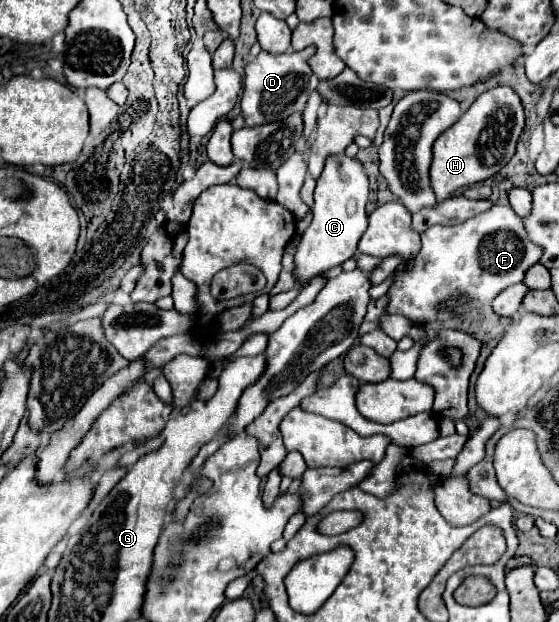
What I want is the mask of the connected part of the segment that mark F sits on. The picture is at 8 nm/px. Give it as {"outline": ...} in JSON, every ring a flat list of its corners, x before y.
{"outline":[[499,205,493,207,491,211,479,213,471,219,467,219,465,223,453,225,453,227,441,227,435,225,433,229,425,231,421,235,421,251,415,257,415,267,409,273,399,273,393,287,389,289,389,313,397,313,397,315,405,315,417,323,429,323,437,319,437,305,441,301,447,301,451,297,459,297,459,295,467,295,471,301,493,301,503,289,517,285,525,279,525,273,531,265,539,263,541,259,541,247,535,245,529,237,527,231,523,227,523,219,517,217,517,213,513,213,511,205]]}

